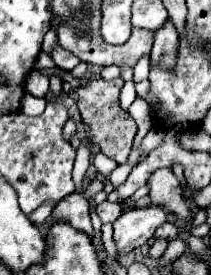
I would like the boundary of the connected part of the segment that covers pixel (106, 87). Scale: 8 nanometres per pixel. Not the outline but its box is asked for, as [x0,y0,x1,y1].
[77,80,137,164]

